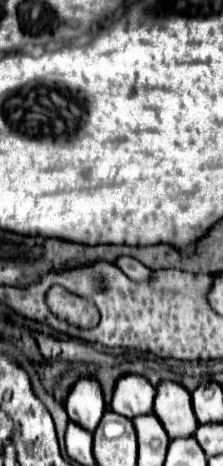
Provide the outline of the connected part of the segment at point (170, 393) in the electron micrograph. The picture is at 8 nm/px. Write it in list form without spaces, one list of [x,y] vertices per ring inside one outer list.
[[[162,381],[156,391],[154,413],[160,419],[170,439],[182,439],[194,435],[198,421],[192,409],[190,393],[172,381]]]

